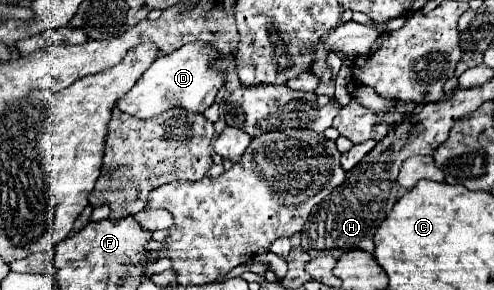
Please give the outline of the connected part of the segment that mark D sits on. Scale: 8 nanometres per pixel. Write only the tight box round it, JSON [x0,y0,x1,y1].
[117,43,225,119]

